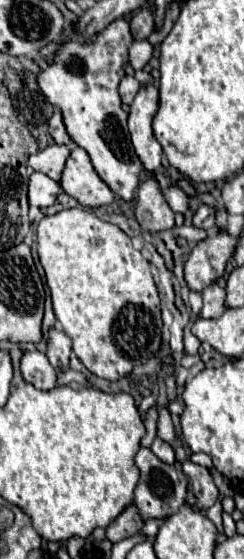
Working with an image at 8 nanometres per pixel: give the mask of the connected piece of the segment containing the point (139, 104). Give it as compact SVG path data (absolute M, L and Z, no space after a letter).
M142 86L130 108L128 128L134 150L144 170L154 174L162 166L162 146L152 134L152 118L158 110L158 90L154 86Z

